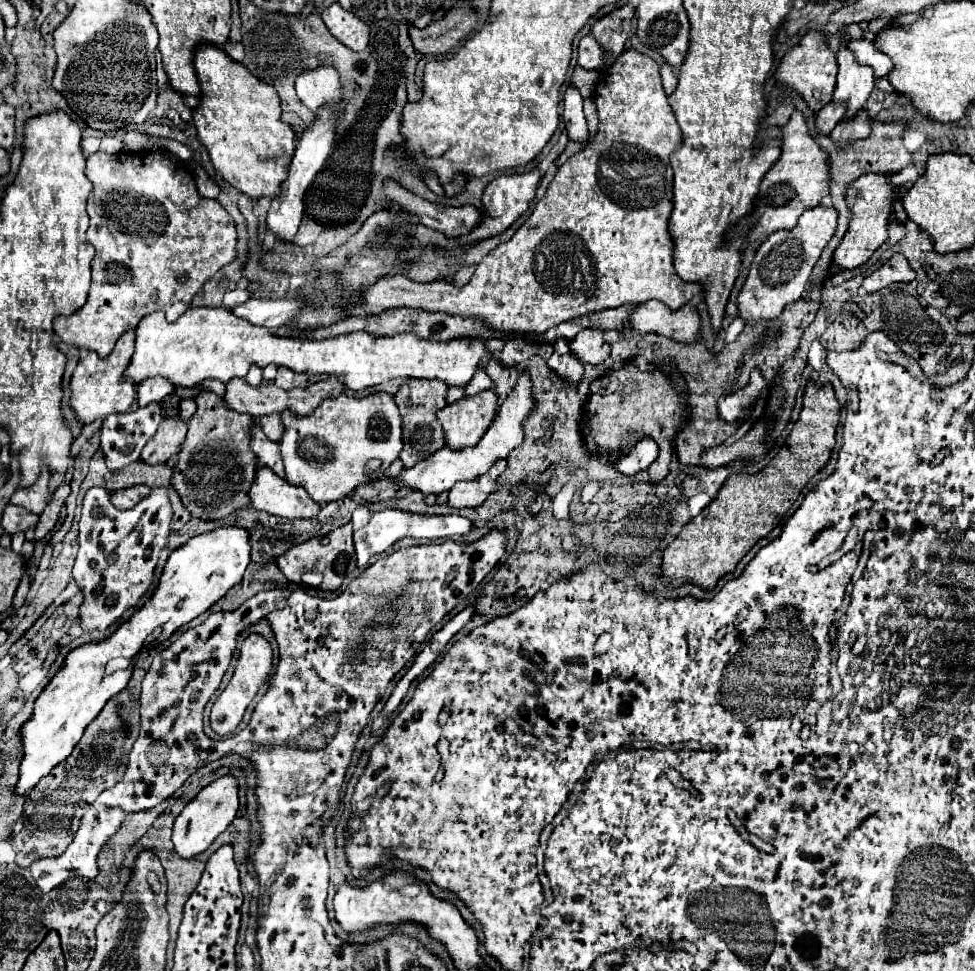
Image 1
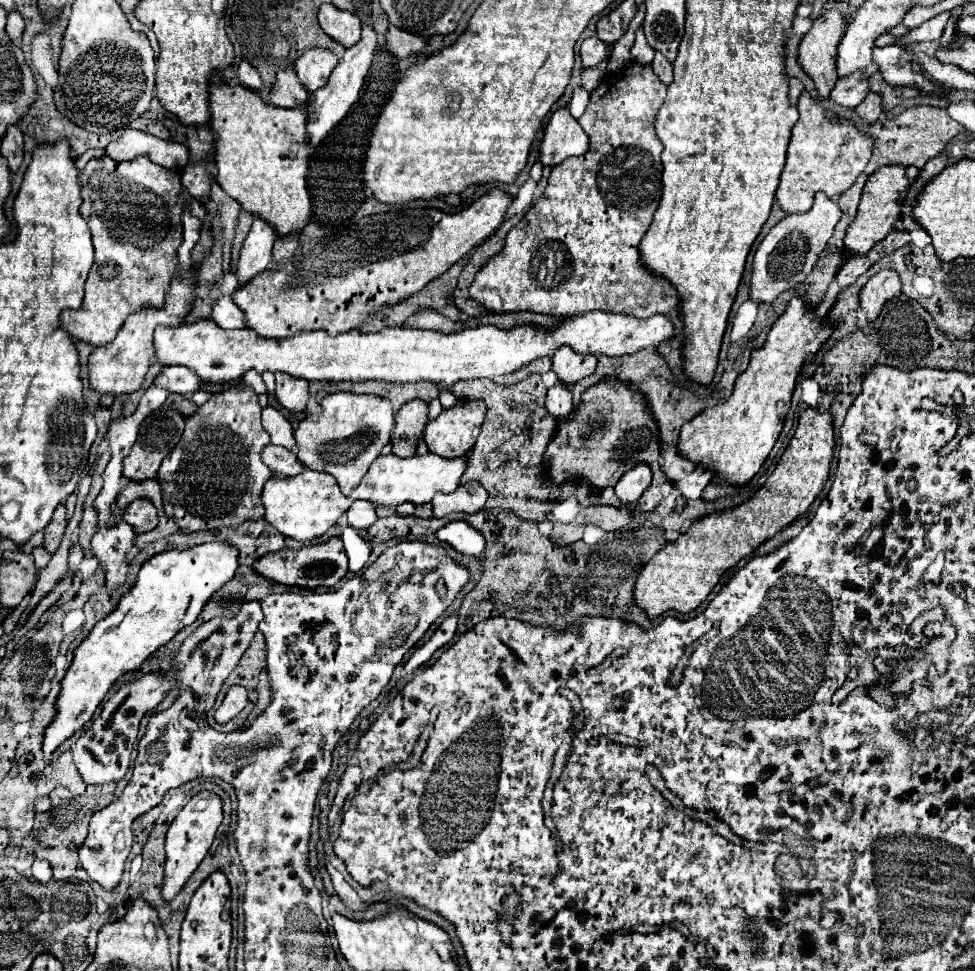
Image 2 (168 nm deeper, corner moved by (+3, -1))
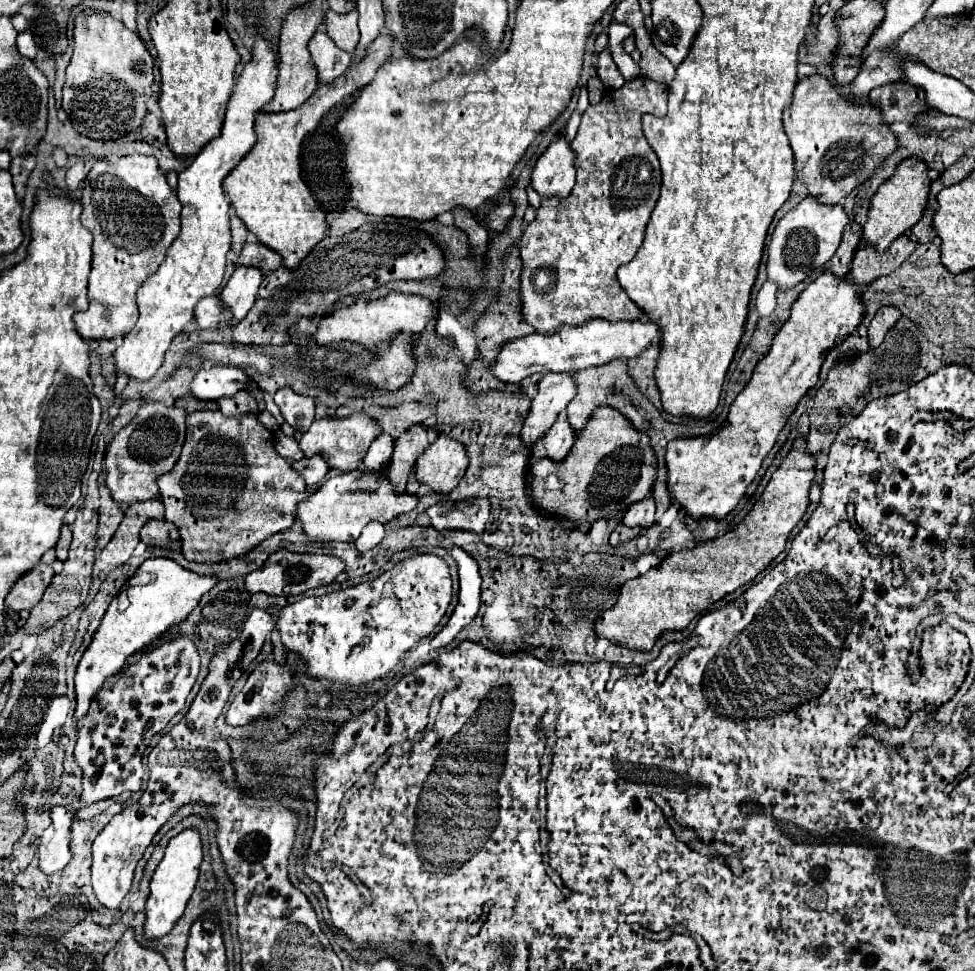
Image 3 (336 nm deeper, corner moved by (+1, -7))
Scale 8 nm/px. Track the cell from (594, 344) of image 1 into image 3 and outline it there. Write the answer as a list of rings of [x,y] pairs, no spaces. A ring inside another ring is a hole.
[[[546,374],[538,382],[538,394],[532,396],[528,416],[520,430],[524,446],[534,446],[546,436],[560,412],[572,400],[572,394],[576,394],[576,382],[572,382],[570,374]]]

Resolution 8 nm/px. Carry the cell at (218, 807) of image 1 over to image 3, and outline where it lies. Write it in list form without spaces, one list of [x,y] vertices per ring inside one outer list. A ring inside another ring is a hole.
[[[194,828],[180,832],[174,836],[166,848],[162,862],[158,864],[152,880],[150,880],[150,896],[146,900],[146,920],[144,920],[144,936],[148,940],[158,940],[166,936],[174,924],[184,914],[184,908],[194,892],[194,884],[198,880],[198,868],[202,862],[202,842]]]

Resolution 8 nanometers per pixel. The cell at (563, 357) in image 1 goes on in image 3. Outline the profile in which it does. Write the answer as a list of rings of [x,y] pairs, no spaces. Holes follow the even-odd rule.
[[[560,416],[558,422],[552,426],[552,430],[548,430],[548,434],[544,436],[544,448],[548,452],[548,458],[552,462],[562,462],[568,456],[572,444],[574,444],[574,434],[566,418]]]

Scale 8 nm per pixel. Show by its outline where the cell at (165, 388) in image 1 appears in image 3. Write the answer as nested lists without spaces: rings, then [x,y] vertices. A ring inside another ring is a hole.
[[[204,366],[192,380],[190,392],[200,400],[220,400],[248,390],[248,382],[250,376],[238,366]]]

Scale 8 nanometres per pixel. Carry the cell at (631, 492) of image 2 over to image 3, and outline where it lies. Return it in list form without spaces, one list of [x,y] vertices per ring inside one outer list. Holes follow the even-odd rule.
[[[636,502],[632,510],[626,510],[622,522],[628,528],[650,528],[654,526],[654,502]]]

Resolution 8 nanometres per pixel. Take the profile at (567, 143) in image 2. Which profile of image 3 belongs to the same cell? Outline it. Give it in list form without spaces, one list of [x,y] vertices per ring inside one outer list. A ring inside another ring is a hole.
[[[556,136],[556,140],[536,162],[536,168],[532,172],[532,188],[542,198],[568,198],[576,178],[574,158],[576,156],[564,136]]]

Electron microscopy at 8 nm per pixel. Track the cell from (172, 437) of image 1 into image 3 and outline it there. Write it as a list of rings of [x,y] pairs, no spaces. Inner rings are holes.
[[[146,402],[138,408],[132,422],[122,428],[106,448],[106,488],[112,500],[124,506],[158,498],[158,476],[172,470],[180,458],[180,450],[186,436],[184,426],[186,412],[176,406],[166,406],[162,402]]]

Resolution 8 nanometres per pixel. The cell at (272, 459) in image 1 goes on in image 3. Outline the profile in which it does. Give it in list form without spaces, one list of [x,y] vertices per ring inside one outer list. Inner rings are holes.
[[[320,456],[302,458],[298,462],[292,462],[292,466],[296,466],[296,470],[300,470],[300,474],[304,474],[304,480],[308,486],[322,482],[324,476],[330,472],[330,466]]]

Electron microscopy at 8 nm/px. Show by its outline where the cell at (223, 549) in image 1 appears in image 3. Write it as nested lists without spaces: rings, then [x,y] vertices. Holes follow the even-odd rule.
[[[168,558],[146,560],[122,586],[120,594],[108,606],[88,650],[84,652],[78,670],[76,670],[76,718],[82,718],[88,708],[92,696],[100,690],[106,678],[118,674],[134,652],[152,644],[162,632],[180,624],[190,610],[200,602],[202,594],[206,594],[218,580],[212,576],[198,576],[190,570],[184,570],[176,562]]]

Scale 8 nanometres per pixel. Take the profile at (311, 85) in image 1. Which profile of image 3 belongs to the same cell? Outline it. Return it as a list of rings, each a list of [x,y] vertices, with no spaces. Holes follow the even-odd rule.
[[[316,32],[310,40],[310,54],[318,70],[318,78],[322,84],[336,80],[350,66],[352,56],[340,50],[324,32]]]

